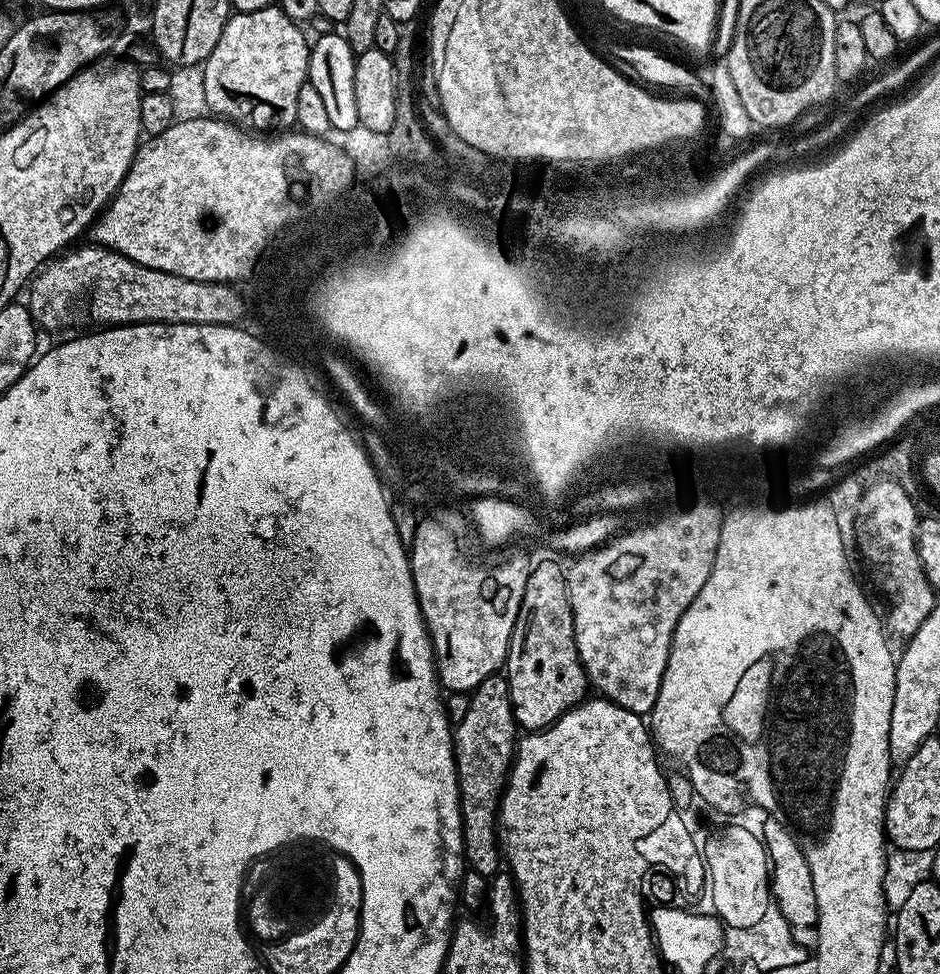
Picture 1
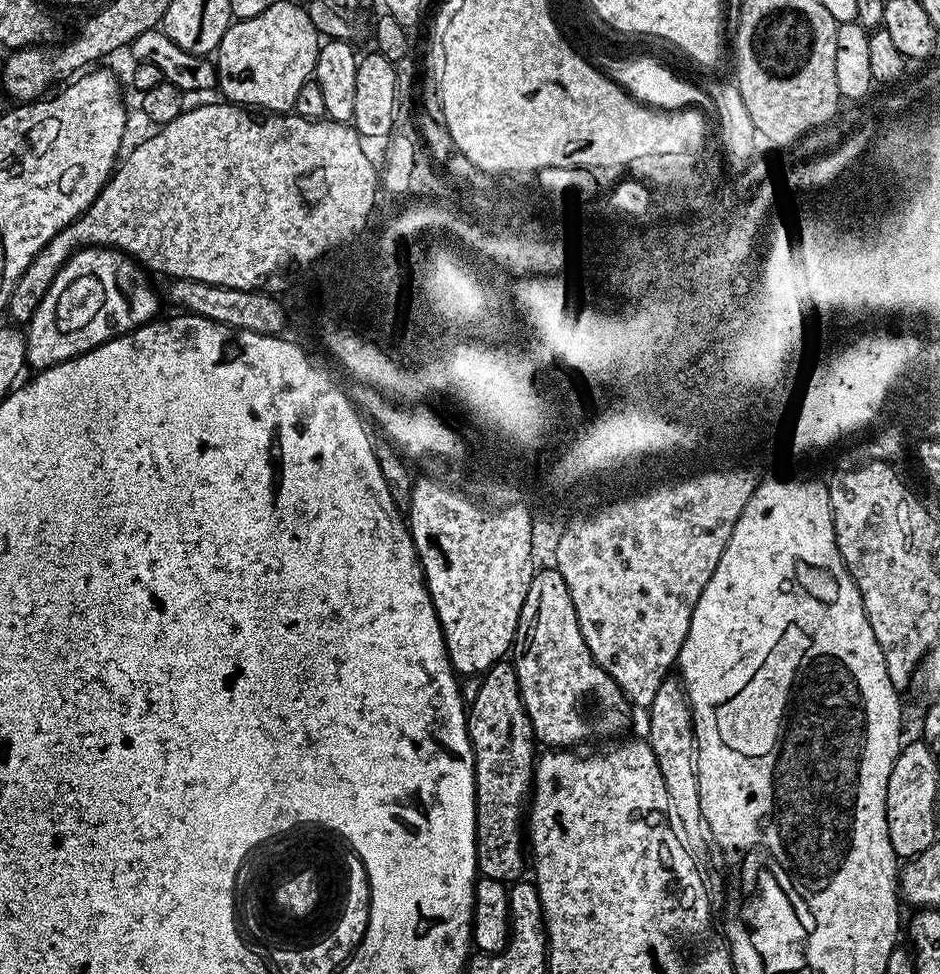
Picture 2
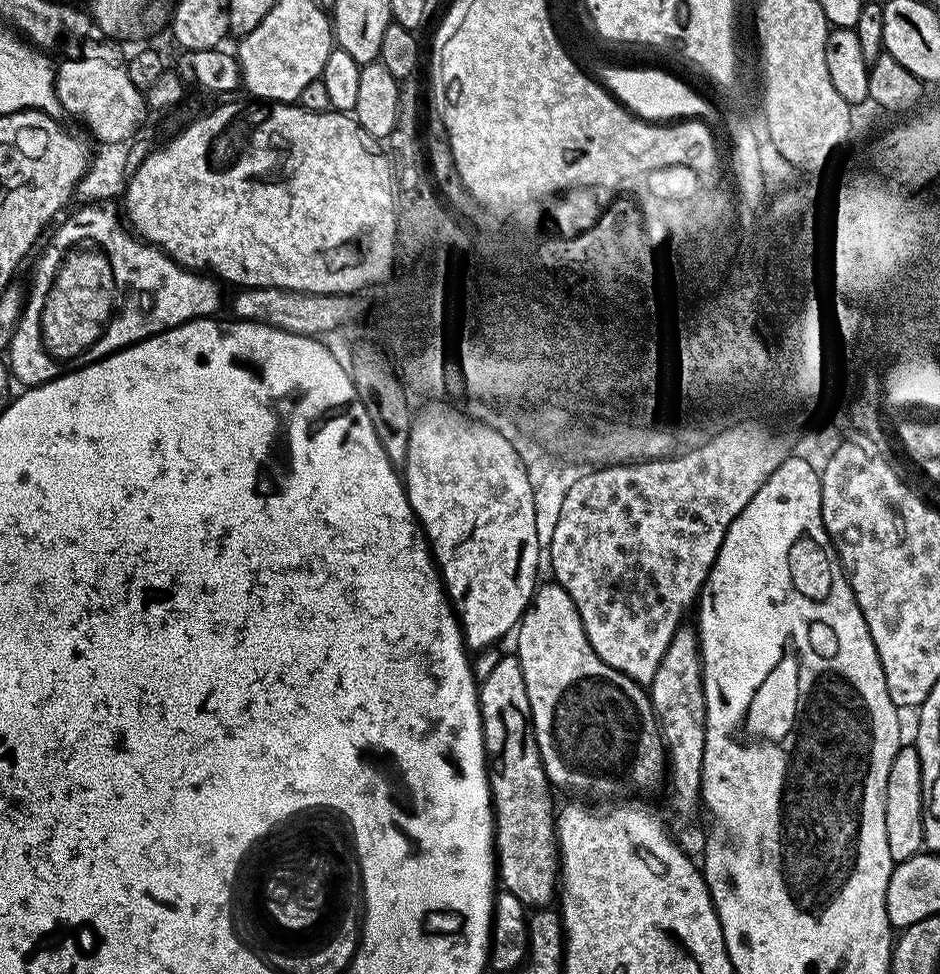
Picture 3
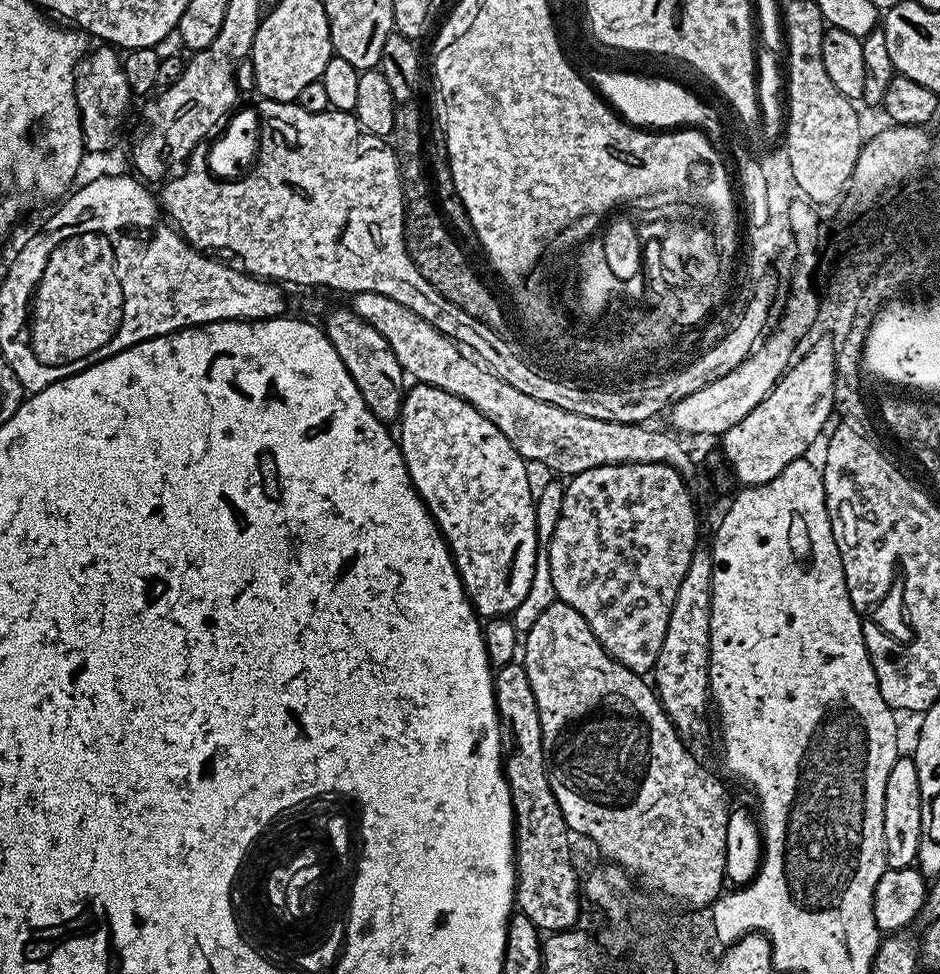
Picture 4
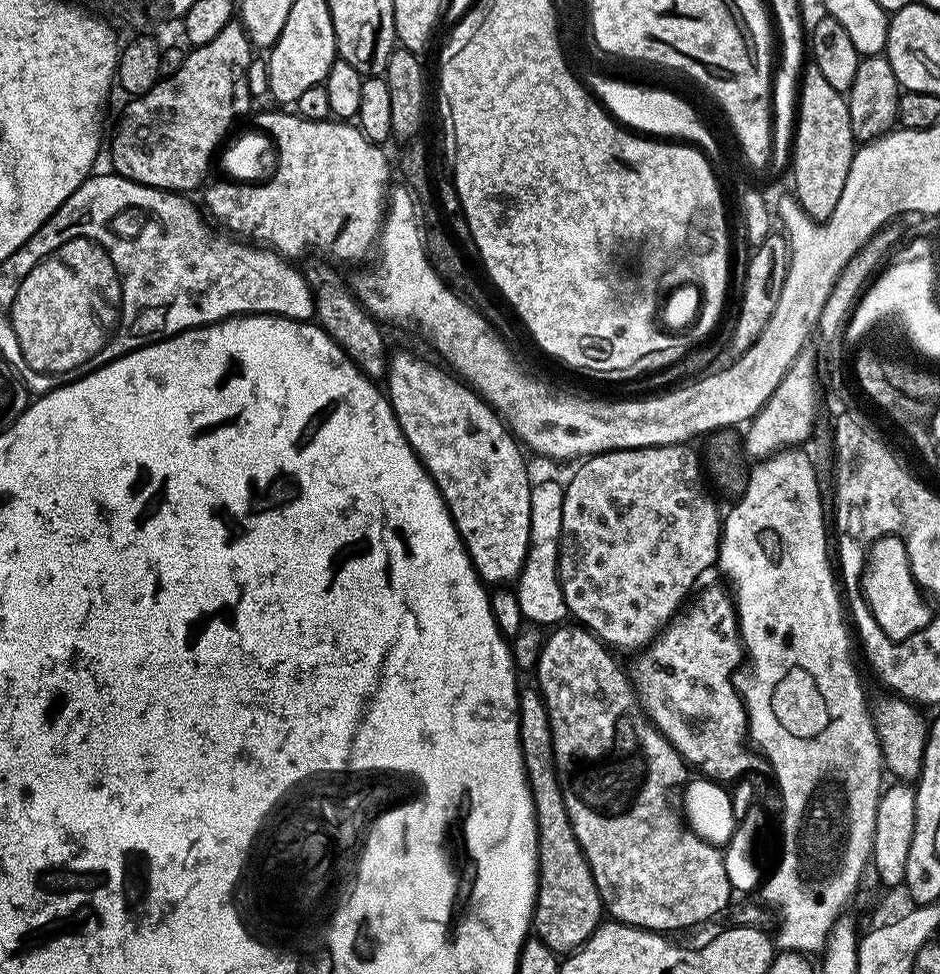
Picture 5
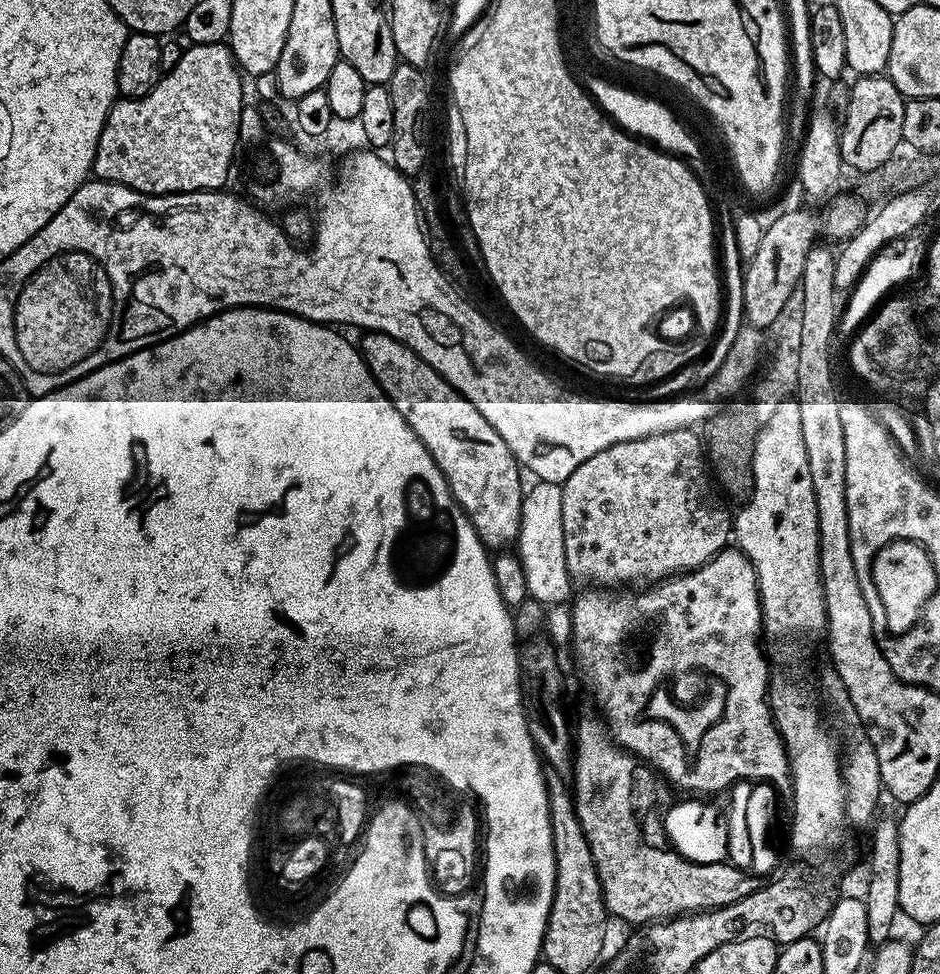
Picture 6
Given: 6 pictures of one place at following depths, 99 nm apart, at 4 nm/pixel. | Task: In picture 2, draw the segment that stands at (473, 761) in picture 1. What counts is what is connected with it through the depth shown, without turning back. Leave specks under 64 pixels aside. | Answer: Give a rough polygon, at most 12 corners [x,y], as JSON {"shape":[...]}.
{"shape":[[515,664],[467,709],[480,876],[525,875],[538,744]]}

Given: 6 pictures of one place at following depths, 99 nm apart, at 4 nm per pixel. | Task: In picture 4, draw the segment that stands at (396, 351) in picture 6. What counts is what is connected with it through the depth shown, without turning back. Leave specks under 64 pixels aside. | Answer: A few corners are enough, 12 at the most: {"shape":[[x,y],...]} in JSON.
{"shape":[[438,386],[400,453],[476,615],[507,617],[538,553],[529,465]]}

